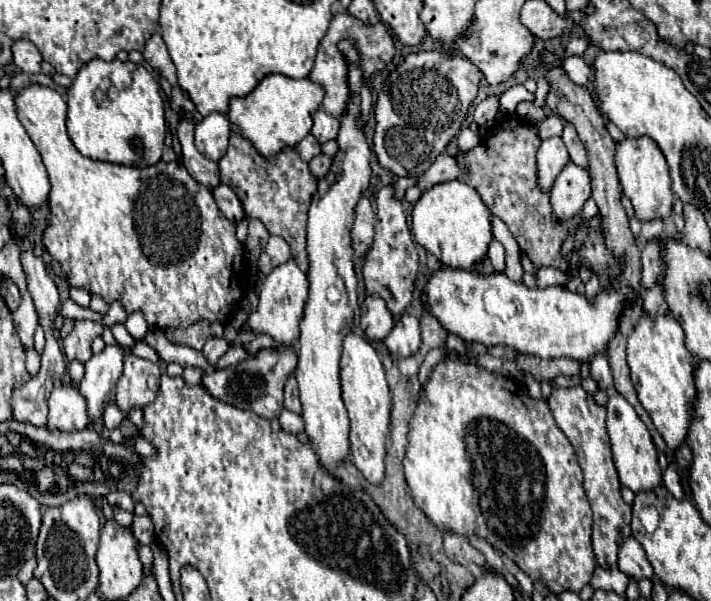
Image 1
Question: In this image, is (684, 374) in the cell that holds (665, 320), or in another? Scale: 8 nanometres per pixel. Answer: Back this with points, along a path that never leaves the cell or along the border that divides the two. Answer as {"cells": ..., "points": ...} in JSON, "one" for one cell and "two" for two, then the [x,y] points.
{"cells":"one","points":[[677,340],[674,361]]}

